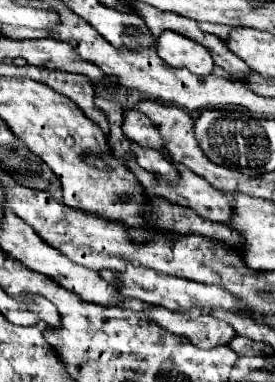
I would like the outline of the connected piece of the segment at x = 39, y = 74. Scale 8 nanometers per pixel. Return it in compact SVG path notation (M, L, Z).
M29 66L29 78L47 84L49 88L53 88L55 92L71 98L85 116L89 116L89 120L93 120L105 134L109 132L109 124L107 124L107 116L103 116L103 112L99 112L99 108L95 108L95 84L81 74L69 74L63 70L49 70L45 66Z

